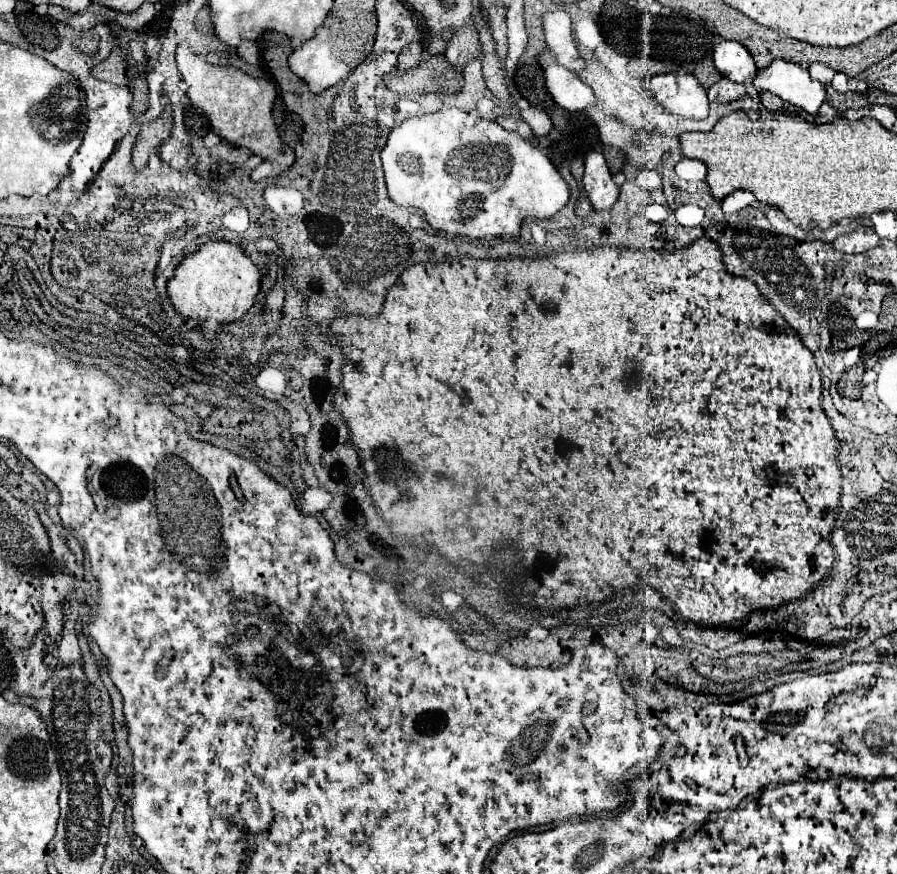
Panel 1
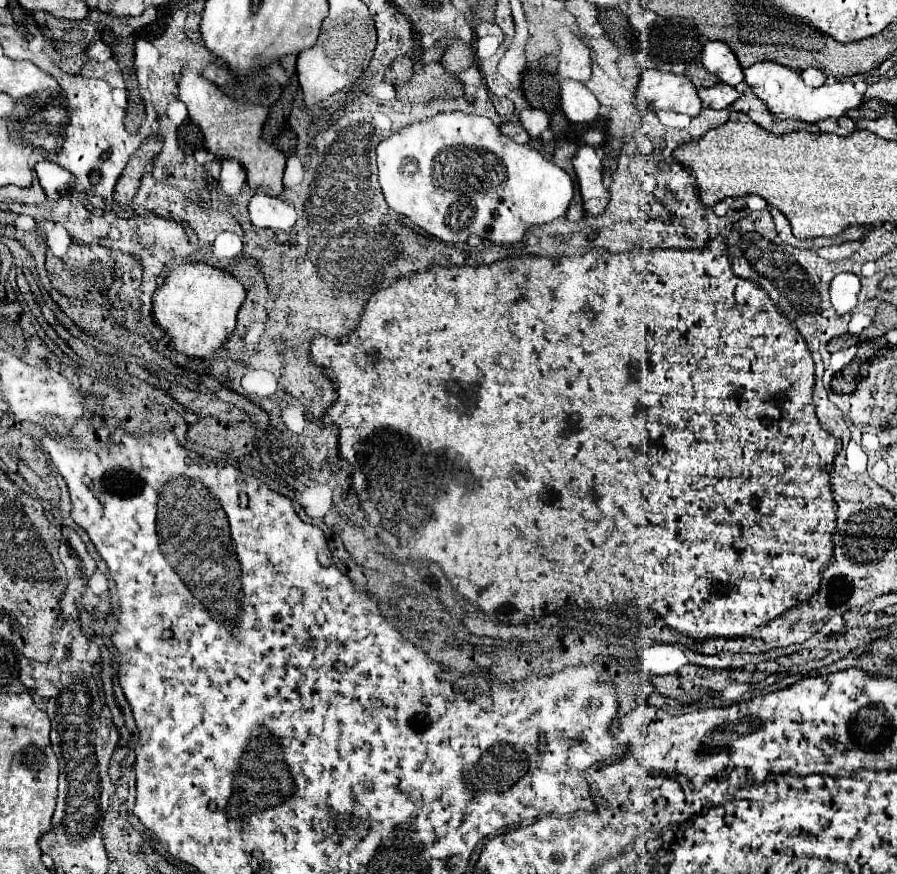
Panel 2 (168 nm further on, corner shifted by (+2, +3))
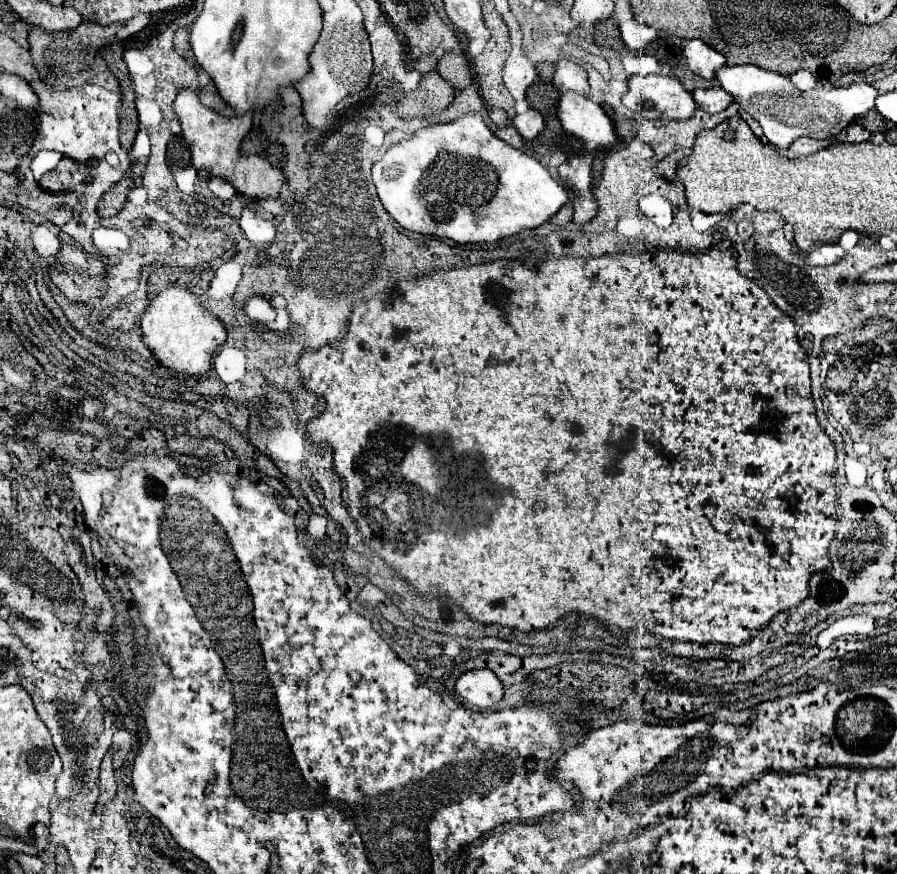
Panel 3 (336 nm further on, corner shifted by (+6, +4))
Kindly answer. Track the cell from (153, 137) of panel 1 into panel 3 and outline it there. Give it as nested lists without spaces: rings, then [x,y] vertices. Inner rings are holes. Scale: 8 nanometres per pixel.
[[[125,177],[115,187],[111,187],[111,191],[107,195],[103,195],[101,201],[97,203],[97,215],[99,217],[113,217],[113,215],[117,215],[121,211],[123,203],[127,201],[127,193],[129,193],[131,185],[133,185],[133,179]]]

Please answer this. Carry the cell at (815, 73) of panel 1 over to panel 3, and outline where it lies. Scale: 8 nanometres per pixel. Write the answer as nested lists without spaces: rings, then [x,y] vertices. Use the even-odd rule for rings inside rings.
[[[801,69],[801,71],[793,73],[789,79],[791,79],[793,85],[799,87],[799,89],[813,89],[813,87],[815,87],[815,77],[813,77],[811,71],[807,71],[807,69]]]

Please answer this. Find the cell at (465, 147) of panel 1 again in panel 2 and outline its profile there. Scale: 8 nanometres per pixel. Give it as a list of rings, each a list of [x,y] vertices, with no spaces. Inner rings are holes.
[[[441,112],[383,138],[377,146],[377,166],[385,202],[447,244],[467,242],[471,234],[495,244],[515,244],[525,236],[527,228],[549,224],[563,216],[573,198],[573,182],[565,170],[543,158],[529,144],[517,144],[501,134],[489,118],[463,112]]]

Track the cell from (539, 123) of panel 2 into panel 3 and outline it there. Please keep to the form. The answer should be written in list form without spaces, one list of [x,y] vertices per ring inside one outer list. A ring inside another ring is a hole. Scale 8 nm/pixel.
[[[527,109],[525,113],[515,115],[513,125],[523,139],[535,139],[539,135],[539,131],[543,129],[543,117],[535,109]]]

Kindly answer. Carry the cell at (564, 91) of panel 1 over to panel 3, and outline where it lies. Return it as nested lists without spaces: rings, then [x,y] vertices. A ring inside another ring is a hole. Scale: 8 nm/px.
[[[565,93],[559,101],[557,117],[567,133],[583,139],[585,143],[593,143],[597,147],[611,147],[617,143],[613,123],[603,107],[581,95]]]

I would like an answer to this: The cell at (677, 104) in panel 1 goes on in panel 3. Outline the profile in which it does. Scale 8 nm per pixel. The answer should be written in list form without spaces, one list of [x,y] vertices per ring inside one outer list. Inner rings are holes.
[[[649,73],[629,79],[629,91],[623,95],[623,105],[645,119],[675,119],[693,117],[697,105],[689,91],[669,75]]]

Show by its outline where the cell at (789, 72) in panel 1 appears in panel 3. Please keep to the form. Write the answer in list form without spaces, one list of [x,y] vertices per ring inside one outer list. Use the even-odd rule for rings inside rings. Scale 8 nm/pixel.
[[[735,65],[717,69],[715,77],[721,87],[745,109],[753,119],[763,127],[765,137],[777,149],[787,149],[799,137],[827,139],[839,135],[853,119],[865,115],[875,109],[877,89],[869,83],[855,83],[849,87],[827,87],[827,89],[811,89],[799,91],[789,77],[777,75],[775,71],[765,71],[755,65]]]

